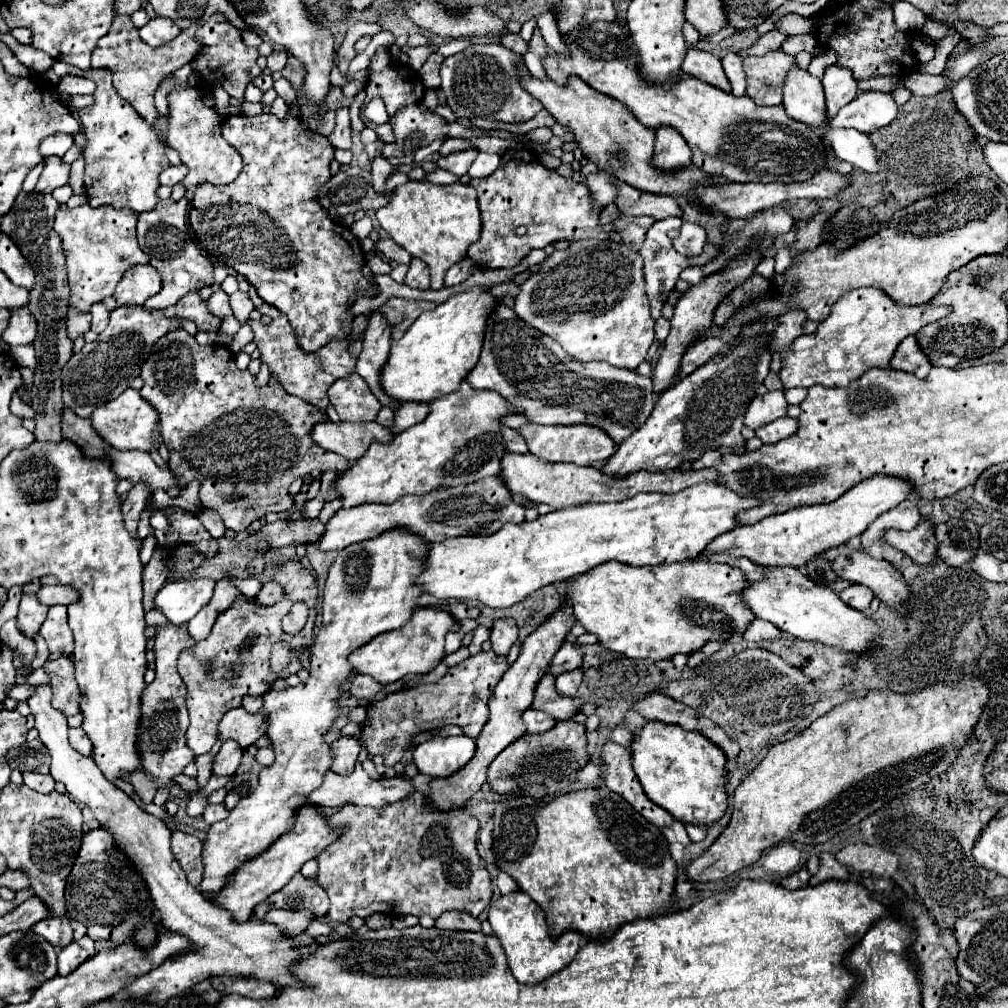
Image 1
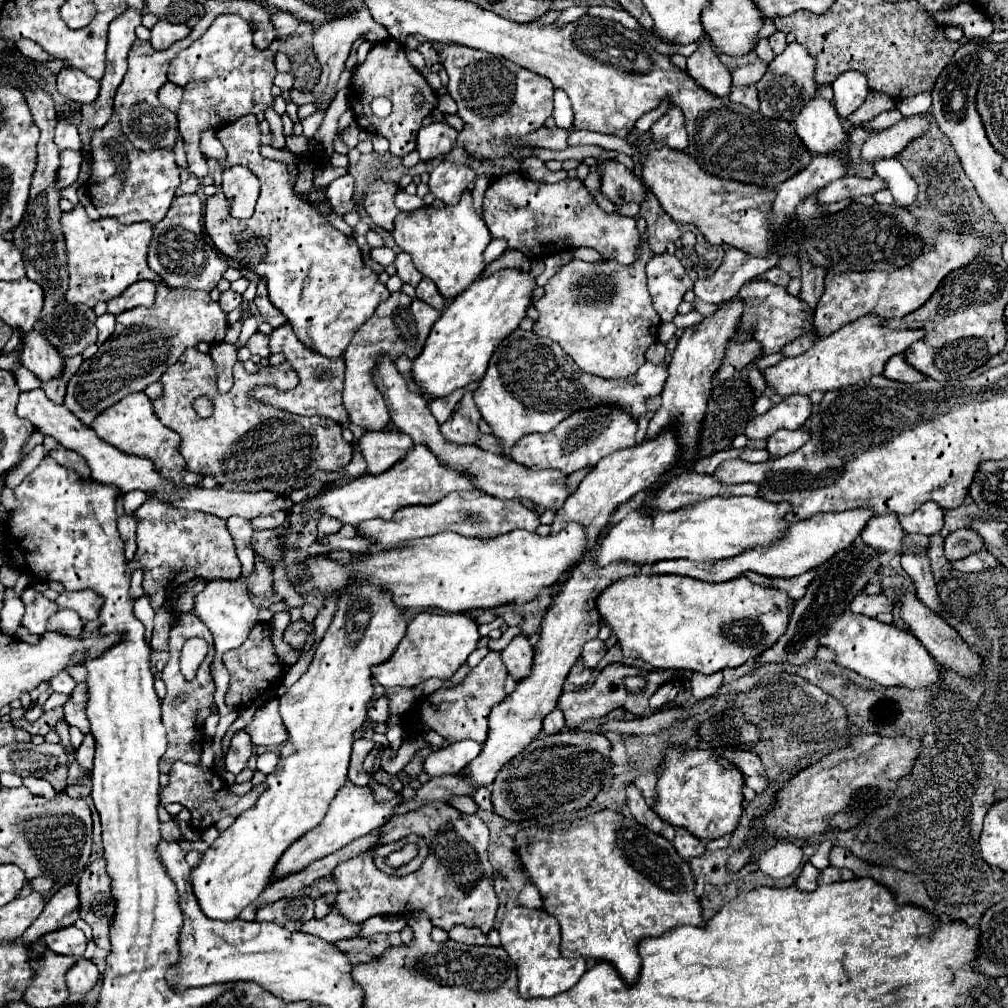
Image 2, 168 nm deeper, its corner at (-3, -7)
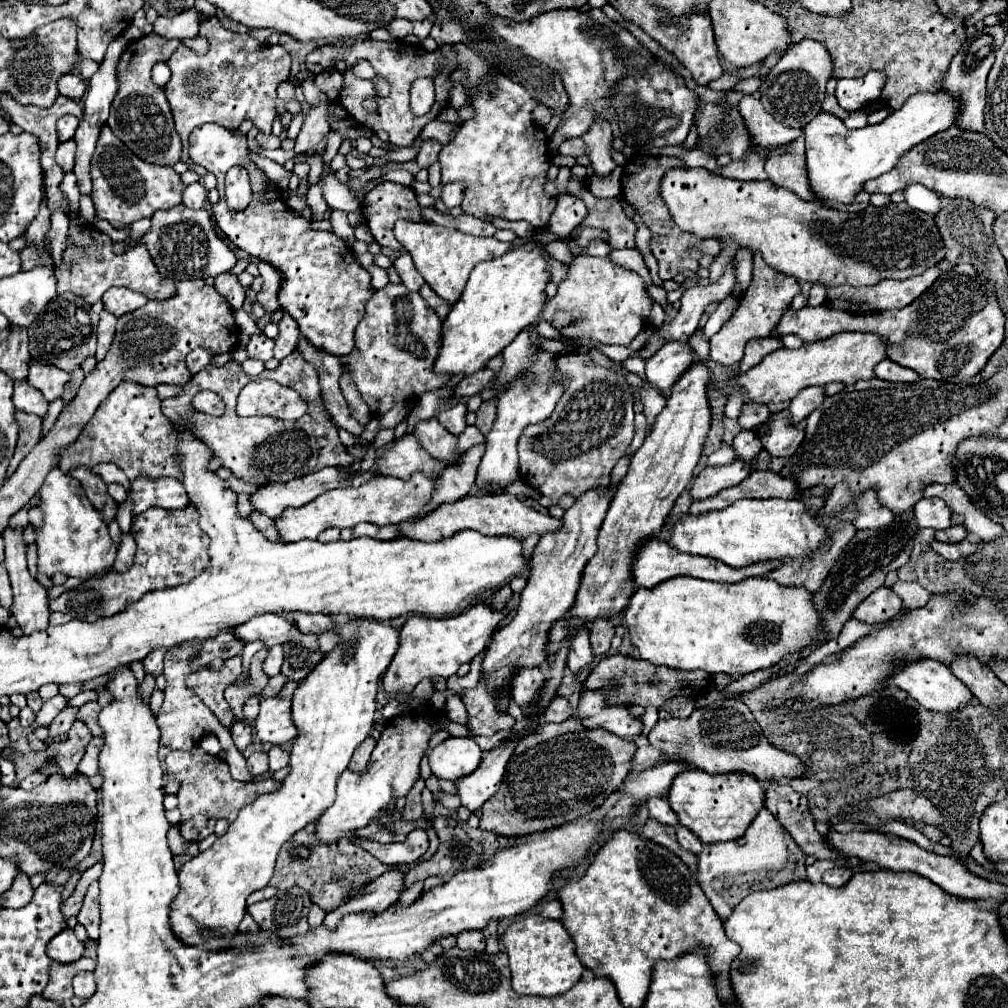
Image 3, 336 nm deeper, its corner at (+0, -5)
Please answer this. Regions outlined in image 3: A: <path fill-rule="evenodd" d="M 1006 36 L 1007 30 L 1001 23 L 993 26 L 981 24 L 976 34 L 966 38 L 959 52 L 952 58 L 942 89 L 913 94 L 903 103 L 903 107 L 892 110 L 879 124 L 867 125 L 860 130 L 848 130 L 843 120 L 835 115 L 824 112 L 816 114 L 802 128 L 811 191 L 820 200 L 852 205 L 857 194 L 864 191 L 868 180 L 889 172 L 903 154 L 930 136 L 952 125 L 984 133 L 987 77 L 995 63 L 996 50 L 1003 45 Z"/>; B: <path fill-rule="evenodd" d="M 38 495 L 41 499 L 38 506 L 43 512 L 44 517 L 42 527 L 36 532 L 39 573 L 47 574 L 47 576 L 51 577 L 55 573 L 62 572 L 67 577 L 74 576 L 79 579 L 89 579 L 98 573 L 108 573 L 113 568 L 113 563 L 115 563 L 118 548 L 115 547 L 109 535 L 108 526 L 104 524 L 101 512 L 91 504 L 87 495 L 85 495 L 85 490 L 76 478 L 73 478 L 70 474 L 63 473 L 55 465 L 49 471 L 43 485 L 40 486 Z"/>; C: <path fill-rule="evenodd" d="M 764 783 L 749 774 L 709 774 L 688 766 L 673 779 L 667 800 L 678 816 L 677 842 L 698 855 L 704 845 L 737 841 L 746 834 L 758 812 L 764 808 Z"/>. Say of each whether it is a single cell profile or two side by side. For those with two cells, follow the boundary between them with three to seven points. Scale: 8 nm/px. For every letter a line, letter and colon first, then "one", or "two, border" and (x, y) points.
A: two, border (942, 89), (949, 90), (959, 99), (959, 112), (956, 124)
B: one
C: two, border (679, 825), (690, 829), (703, 845)

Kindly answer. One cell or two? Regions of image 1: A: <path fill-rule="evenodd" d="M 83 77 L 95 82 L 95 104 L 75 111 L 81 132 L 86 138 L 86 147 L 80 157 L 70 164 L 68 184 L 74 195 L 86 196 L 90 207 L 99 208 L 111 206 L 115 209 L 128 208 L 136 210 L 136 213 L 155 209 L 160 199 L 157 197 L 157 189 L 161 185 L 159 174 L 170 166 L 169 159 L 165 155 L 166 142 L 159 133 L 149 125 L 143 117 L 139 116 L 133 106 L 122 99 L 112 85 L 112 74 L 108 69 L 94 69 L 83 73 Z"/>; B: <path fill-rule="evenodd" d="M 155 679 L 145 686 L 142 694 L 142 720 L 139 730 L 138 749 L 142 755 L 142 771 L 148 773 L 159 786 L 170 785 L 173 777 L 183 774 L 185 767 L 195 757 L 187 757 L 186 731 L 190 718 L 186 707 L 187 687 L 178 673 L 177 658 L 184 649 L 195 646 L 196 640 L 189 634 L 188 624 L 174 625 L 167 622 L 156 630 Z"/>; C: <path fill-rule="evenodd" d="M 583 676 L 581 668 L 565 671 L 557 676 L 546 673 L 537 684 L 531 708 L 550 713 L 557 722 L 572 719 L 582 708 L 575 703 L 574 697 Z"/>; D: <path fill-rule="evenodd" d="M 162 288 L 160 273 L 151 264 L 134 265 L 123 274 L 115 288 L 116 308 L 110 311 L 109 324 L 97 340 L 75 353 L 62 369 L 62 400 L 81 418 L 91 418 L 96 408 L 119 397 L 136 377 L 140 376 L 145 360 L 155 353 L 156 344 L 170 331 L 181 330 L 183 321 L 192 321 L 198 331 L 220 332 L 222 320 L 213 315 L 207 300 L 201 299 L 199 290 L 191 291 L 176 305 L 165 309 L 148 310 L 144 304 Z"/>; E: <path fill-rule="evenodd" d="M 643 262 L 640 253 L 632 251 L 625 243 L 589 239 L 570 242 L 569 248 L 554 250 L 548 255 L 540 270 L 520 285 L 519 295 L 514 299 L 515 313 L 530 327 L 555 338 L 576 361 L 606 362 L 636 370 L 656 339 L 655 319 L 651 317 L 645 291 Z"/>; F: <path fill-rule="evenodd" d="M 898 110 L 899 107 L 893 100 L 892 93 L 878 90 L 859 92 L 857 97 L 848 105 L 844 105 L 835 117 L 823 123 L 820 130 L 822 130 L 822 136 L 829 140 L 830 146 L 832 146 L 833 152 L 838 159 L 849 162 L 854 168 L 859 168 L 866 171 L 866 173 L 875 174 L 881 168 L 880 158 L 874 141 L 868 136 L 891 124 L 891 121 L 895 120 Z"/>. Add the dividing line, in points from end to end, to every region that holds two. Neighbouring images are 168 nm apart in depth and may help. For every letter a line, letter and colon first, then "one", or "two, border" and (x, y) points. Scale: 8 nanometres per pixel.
A: two, border (83, 153), (83, 186), (86, 195)
B: one
C: two, border (556, 676), (555, 689), (560, 694), (573, 697)
D: two, border (116, 306), (129, 303), (143, 306)
E: one
F: two, border (828, 122), (827, 125), (831, 129), (851, 127), (863, 132), (867, 136)

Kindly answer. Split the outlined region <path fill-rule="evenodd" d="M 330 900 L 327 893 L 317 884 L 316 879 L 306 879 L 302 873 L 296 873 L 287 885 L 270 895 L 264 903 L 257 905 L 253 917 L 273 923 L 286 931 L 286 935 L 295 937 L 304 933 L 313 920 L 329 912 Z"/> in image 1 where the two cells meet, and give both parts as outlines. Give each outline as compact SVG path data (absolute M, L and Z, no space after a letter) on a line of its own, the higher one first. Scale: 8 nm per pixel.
M296 873L287 885L270 895L264 903L257 905L253 917L264 920L270 909L309 910L316 918L329 912L330 900L327 893L317 884L316 879L306 879L302 873Z
M277 908L270 909L264 918L264 921L273 923L286 931L286 935L295 937L304 933L310 923L316 920L316 915L309 910L281 910Z

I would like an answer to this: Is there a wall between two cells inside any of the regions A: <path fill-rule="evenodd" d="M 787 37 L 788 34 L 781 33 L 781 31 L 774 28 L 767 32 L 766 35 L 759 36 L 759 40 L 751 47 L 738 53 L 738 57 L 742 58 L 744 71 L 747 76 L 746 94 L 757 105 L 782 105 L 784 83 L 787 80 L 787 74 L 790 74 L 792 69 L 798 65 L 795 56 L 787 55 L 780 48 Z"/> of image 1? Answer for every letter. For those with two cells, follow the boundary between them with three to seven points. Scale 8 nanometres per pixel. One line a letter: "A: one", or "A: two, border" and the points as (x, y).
A: two, border (779, 48), (762, 55), (749, 55), (742, 58)

